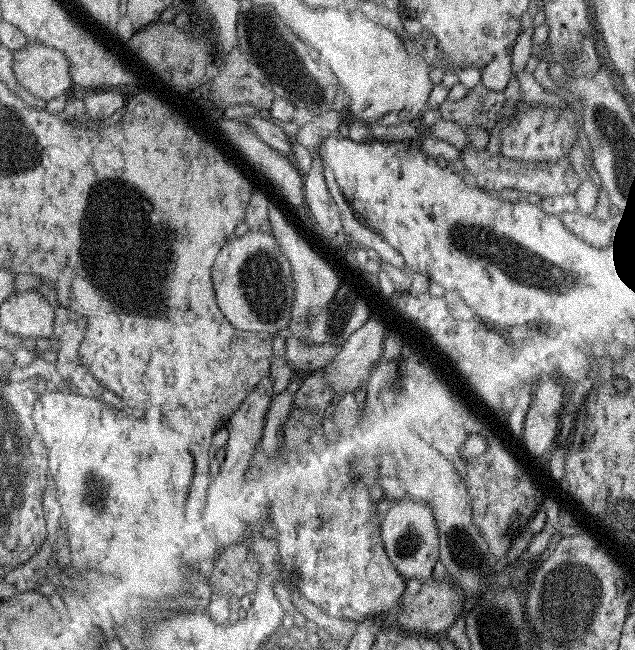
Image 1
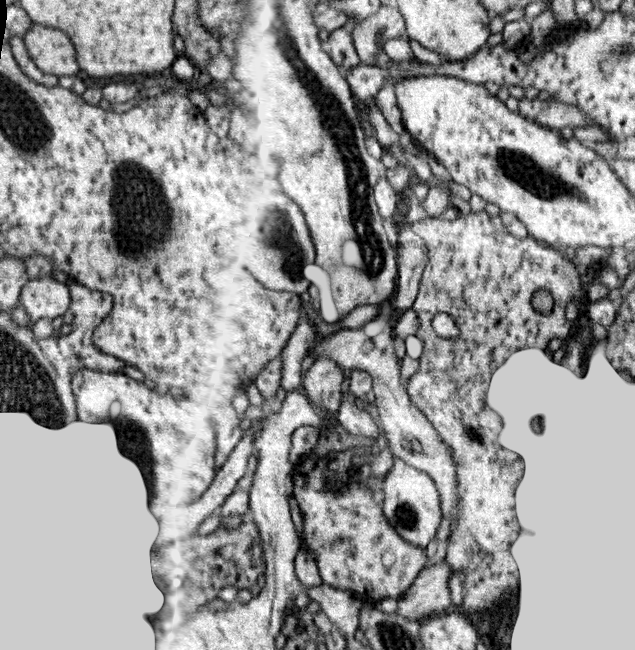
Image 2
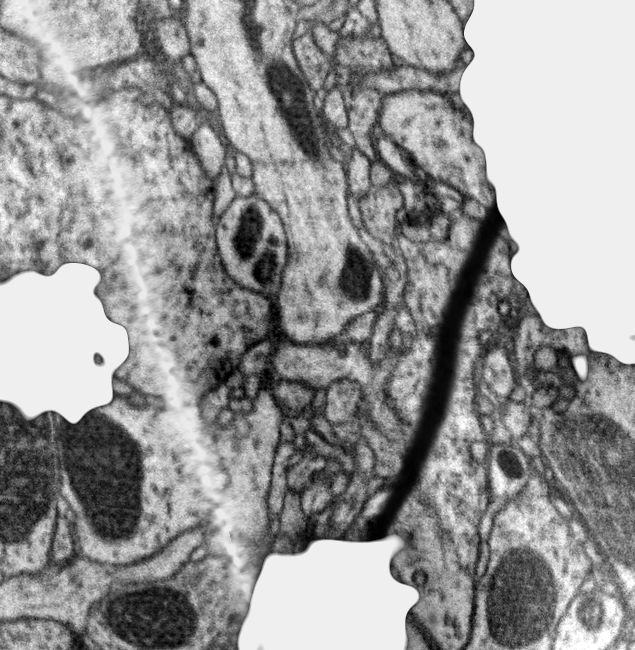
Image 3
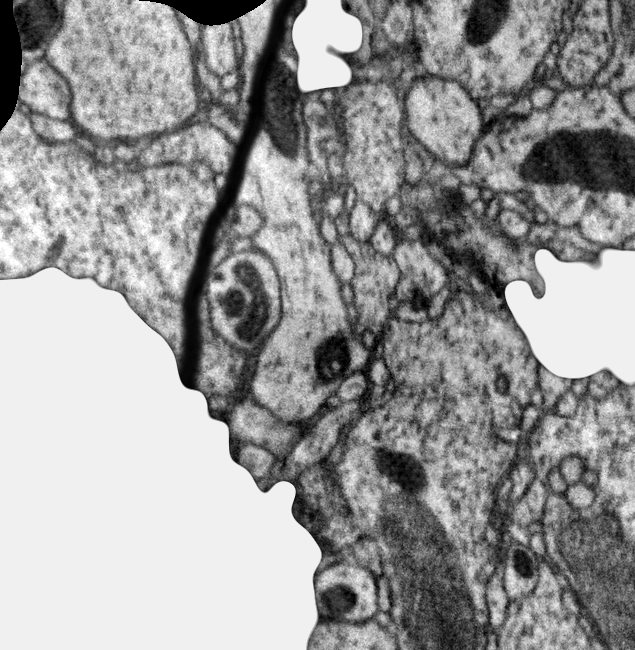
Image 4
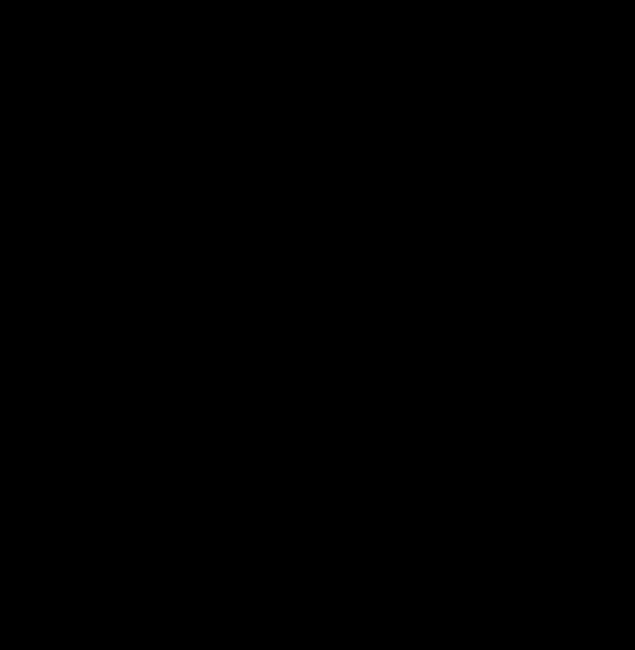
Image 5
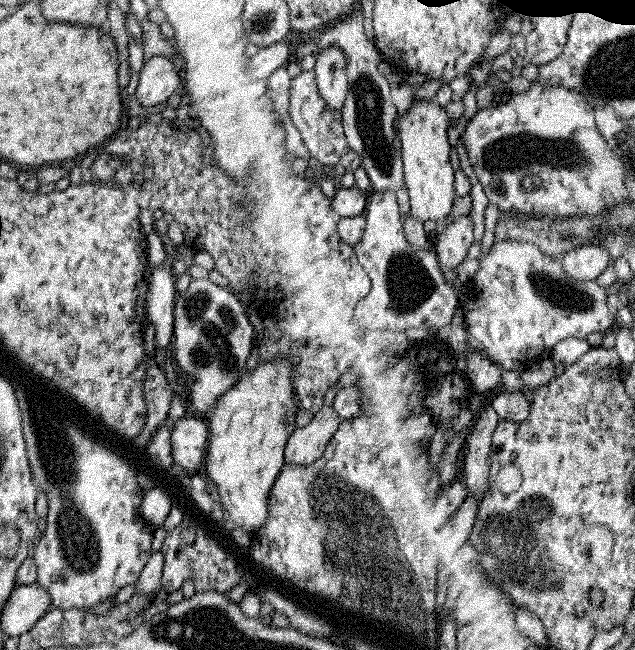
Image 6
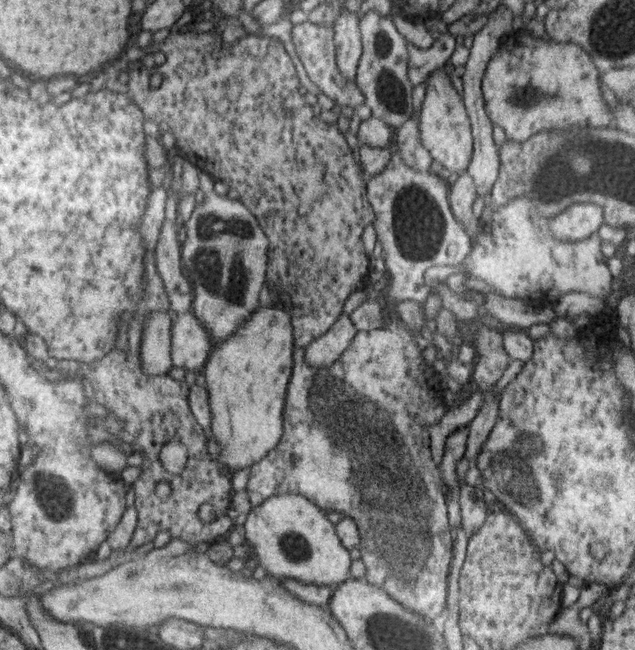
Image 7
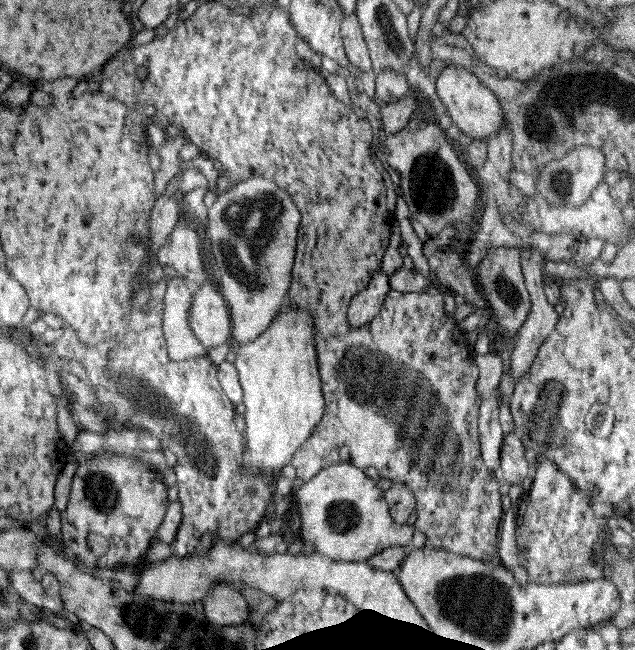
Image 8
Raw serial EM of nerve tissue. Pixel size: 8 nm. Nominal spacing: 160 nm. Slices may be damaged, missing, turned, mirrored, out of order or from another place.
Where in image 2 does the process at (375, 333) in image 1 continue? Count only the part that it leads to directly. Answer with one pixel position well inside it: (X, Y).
(413, 439)

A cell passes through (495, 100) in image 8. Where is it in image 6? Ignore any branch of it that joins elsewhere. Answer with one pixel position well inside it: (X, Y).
(423, 126)

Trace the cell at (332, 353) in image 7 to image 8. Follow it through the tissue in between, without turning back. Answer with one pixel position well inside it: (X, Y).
(366, 306)

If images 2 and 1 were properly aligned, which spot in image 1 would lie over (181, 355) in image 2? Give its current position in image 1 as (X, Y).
(147, 377)

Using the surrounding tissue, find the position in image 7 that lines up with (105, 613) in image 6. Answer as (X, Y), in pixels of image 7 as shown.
(89, 561)

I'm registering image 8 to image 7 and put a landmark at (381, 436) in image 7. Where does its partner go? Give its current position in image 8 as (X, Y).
(428, 400)

